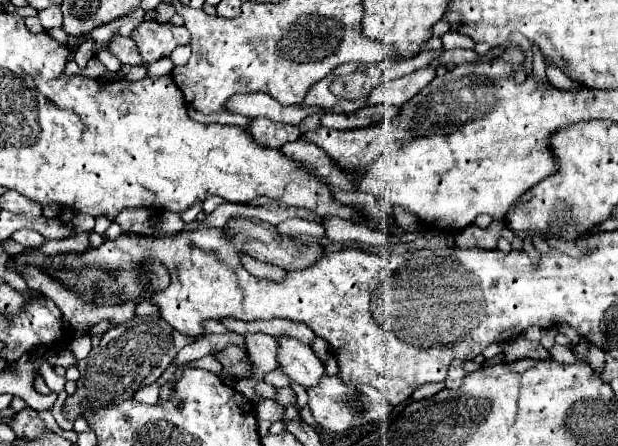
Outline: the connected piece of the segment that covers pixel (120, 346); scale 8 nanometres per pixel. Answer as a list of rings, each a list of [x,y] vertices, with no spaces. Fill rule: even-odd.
[[[135,316],[127,324],[119,324],[107,330],[101,338],[101,344],[79,362],[81,378],[77,382],[77,392],[73,396],[67,396],[65,400],[65,418],[75,420],[81,416],[81,410],[101,408],[111,400],[133,396],[139,388],[153,384],[173,362],[177,352],[191,342],[195,342],[193,336],[177,332],[157,316]]]

